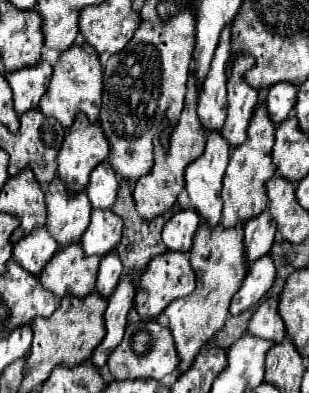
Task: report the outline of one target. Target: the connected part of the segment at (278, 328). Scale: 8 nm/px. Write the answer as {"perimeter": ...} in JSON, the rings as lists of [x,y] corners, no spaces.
{"perimeter":[[[272,296],[272,298],[264,300],[256,308],[256,312],[250,318],[248,332],[254,334],[254,336],[272,340],[272,342],[282,342],[284,340],[286,330],[284,330],[284,322],[278,314],[278,296]]]}

